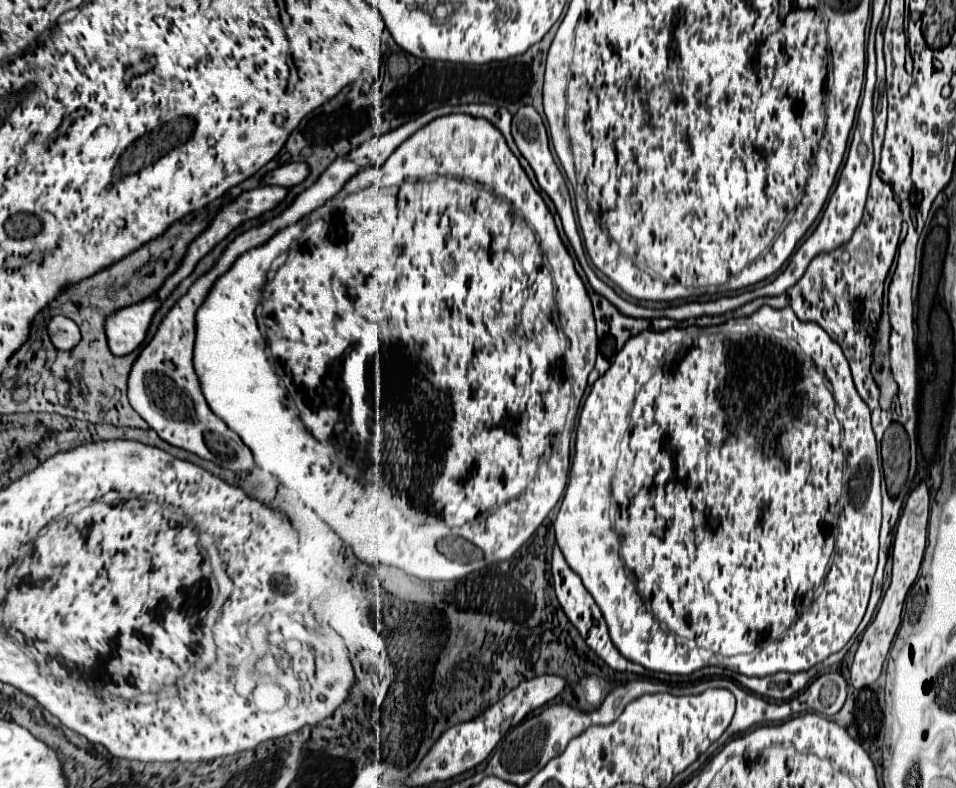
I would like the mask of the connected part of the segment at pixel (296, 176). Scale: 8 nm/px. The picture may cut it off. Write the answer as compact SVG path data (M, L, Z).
M291 162L291 164L283 164L283 166L275 168L273 172L265 174L265 176L263 176L263 184L265 184L265 186L283 186L283 188L291 188L291 186L303 182L307 174L309 174L307 164Z

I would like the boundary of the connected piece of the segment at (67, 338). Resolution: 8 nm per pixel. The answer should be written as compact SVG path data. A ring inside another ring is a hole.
M53 316L47 324L47 332L53 346L59 350L71 350L81 340L77 324L65 316Z

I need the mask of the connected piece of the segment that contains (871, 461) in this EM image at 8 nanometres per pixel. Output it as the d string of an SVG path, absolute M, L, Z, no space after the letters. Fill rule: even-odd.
M761 306L751 316L727 320L718 326L672 327L663 332L645 330L637 336L631 336L623 350L617 354L611 368L595 380L583 405L581 396L575 416L571 402L571 418L575 420L578 416L578 422L575 422L574 428L575 449L570 454L568 483L560 499L563 502L559 514L553 522L557 546L561 548L569 568L581 576L585 588L601 608L603 618L609 626L611 640L627 660L637 662L651 672L681 676L687 676L705 666L723 666L745 676L769 676L777 672L809 670L831 654L839 652L851 640L867 610L871 580L877 568L882 522L883 468L871 428L869 408L863 404L855 410L855 406L851 404L849 410L843 410L835 404L835 400L853 400L853 392L857 390L843 350L825 334L821 326L797 320L789 306L779 312L771 306ZM821 372L825 372L833 392L827 388L827 380L825 376L821 376ZM819 586L823 586L823 590L817 598L813 598Z

